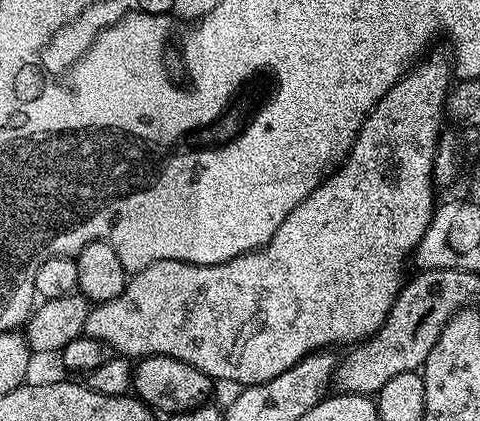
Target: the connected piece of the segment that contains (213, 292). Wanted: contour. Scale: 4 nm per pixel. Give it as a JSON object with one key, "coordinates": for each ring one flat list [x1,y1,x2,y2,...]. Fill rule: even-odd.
{"coordinates":[[426,54,416,65,406,71,405,76,395,85,391,85,391,89,385,94,375,105,375,109,370,115,365,116,363,125,359,129,359,133,353,138,353,148,345,156,343,162,330,174,328,177,322,178,320,185,308,195,299,205,295,205,295,209,291,209,291,213,287,213,287,217,283,221,283,225,279,225,279,229,275,229,275,237,271,237,271,241,267,241,256,251,246,251,245,254,235,257,226,263,216,263,215,265,195,265,194,263,184,263,183,261,159,261,147,265,147,269,136,272,125,285,123,293,119,298,112,298,111,301,94,304,88,313,87,321,85,322,85,334,95,337,97,340,107,341,113,348,116,354,128,359,145,358,151,355,162,355,163,357,175,357,179,361,187,361,187,365,195,365,195,369,199,369,203,373,207,373,207,377,214,381,222,379,225,383,241,383,242,388,253,387,257,383,266,383,271,381,271,377,279,377,279,373,283,373,287,369,291,369,291,365,298,363,303,357,313,354,315,351,323,351,326,349,336,348,336,343,349,343,348,345,356,345,374,335,383,325,383,321,387,317,387,313,391,309,391,305,395,305,395,297,401,291,403,284,406,282,407,274,405,275,405,263,407,267,407,260,412,256,413,250,419,245,419,241,423,237,423,233,427,233,427,225,431,225,431,217,435,210,435,202,433,203,433,194,435,188,433,186,433,162,435,161,435,149,437,148,437,141,441,137,443,124,441,119,445,115,445,97,451,90,451,63,448,58,445,59,441,55]]}

